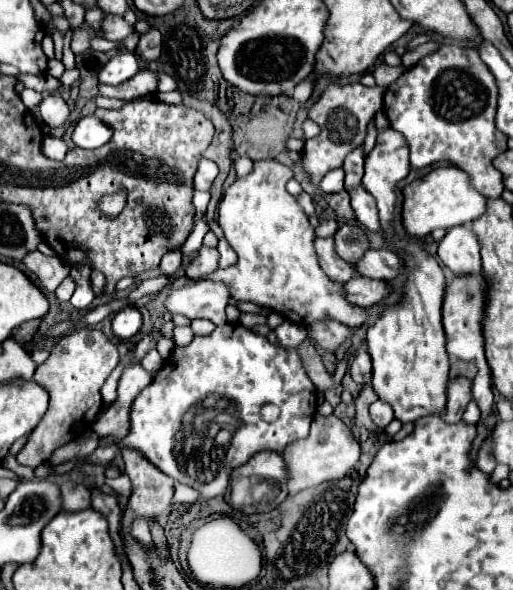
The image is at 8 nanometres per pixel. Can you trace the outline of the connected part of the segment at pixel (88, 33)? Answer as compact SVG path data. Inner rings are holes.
M83 25L83 29L81 29L81 31L75 31L73 41L71 41L71 49L73 49L73 53L77 55L77 53L87 51L87 49L89 49L89 39L91 39L91 37L95 37L95 35L97 35L97 33L95 33L95 31L91 31L87 25Z

